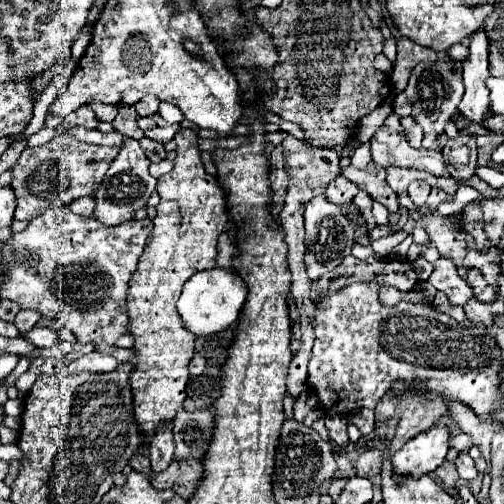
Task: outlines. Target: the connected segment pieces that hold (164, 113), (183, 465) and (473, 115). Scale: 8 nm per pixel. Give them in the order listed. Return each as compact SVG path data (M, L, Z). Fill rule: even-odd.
M161 103L159 115L161 115L165 121L169 121L169 123L181 123L181 121L183 121L183 113L181 113L177 107L173 107L171 103Z
M173 459L165 471L153 473L149 481L157 489L169 487L183 499L189 499L193 491L199 487L201 477L203 477L203 465L197 459L183 459L183 461Z
M477 31L471 41L469 41L469 59L463 61L463 81L465 81L465 95L459 103L459 115L481 123L485 119L485 115L489 113L489 89L485 87L485 79L489 77L489 39L485 35L485 31Z

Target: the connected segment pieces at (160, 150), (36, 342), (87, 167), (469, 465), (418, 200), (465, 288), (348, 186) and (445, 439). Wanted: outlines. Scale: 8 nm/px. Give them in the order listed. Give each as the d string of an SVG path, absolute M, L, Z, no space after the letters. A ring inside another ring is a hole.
M141 137L139 139L139 145L141 145L141 149L143 149L143 153L153 161L153 163L157 163L157 161L163 161L165 159L165 147L163 145L159 145L159 143L155 143L155 141L151 141L151 139L145 139L145 137Z
M33 327L23 335L33 347L53 347L57 343L57 333L51 327Z
M57 135L41 147L27 147L13 167L11 187L17 197L13 217L19 221L31 221L51 207L65 207L79 197L93 195L117 153L117 147L81 143L71 135Z
M461 451L461 453L457 455L457 459L455 459L455 467L457 467L457 473L459 473L459 477L461 477L461 479L471 481L471 479L475 479L475 477L477 477L475 463L473 463L473 459L469 457L469 453L467 453L467 451Z
M413 183L413 185L409 187L409 197L413 199L413 203L415 203L415 205L423 207L423 205L425 205L425 201L427 201L429 191L431 191L431 187L429 187L427 183Z
M439 257L435 261L435 271L431 273L429 283L435 289L443 291L449 297L451 305L465 305L465 301L473 295L471 287L459 277L455 263L447 257Z
M339 175L333 183L329 183L327 187L327 199L335 205L349 205L353 201L353 197L357 195L357 185L347 181L343 175Z
M435 425L425 433L419 433L415 439L407 441L401 451L391 459L393 471L397 479L405 477L421 477L425 473L435 471L449 451L449 427Z

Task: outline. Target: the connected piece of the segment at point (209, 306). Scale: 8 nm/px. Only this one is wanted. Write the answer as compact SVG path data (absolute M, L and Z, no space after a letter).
M225 269L199 271L185 283L183 293L177 301L177 311L181 315L183 327L189 329L195 337L211 337L215 333L225 331L231 323L237 321L245 297L247 297L247 285L237 273Z

